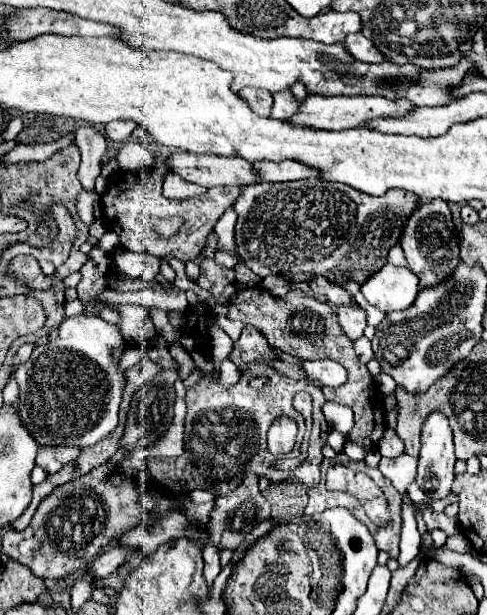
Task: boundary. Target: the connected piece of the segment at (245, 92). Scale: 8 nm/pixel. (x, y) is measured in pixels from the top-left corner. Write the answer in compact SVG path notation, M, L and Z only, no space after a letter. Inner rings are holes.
M246 87L246 89L240 89L240 97L244 97L250 103L252 111L256 111L262 117L270 117L270 105L274 103L272 93L266 93L266 89Z

